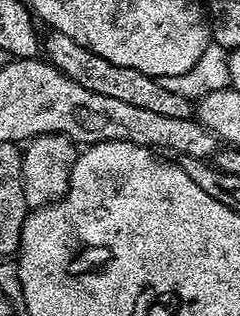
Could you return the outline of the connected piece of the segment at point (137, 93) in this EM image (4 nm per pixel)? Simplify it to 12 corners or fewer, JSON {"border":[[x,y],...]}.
{"border":[[60,30],[41,42],[69,80],[149,108],[192,117],[188,98],[137,68],[109,64]]}

